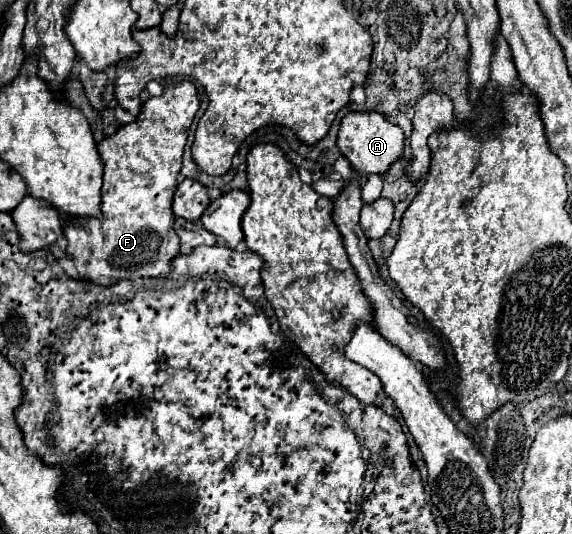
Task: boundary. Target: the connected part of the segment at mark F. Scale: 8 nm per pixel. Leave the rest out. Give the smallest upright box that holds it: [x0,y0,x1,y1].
[64,81,200,285]

